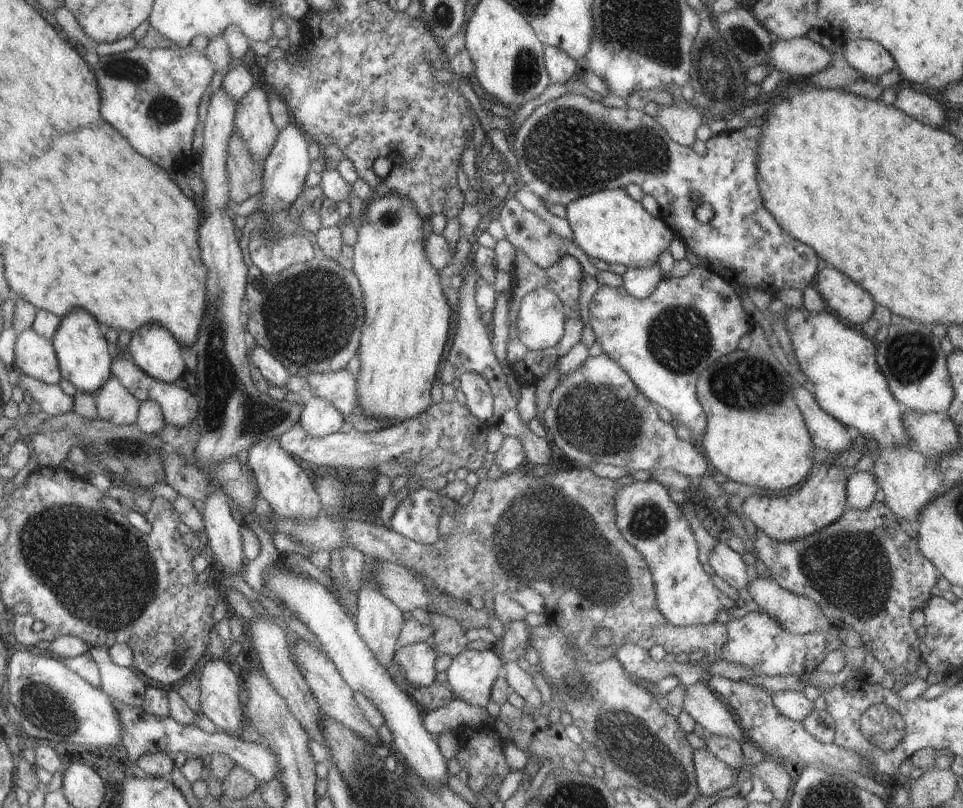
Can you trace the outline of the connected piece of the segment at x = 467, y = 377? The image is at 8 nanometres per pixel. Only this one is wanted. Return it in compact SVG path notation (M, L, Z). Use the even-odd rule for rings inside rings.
M463 372L458 376L465 404L480 421L491 423L493 420L492 394L485 378L475 372Z

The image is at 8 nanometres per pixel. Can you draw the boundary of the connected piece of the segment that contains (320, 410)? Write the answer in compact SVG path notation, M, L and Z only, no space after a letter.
M308 396L303 399L298 423L310 437L326 437L343 424L342 414L325 399Z

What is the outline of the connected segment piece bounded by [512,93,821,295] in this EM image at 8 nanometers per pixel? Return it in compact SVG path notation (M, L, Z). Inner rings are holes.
M563 93L550 102L539 103L536 108L528 115L522 124L517 126L515 133L515 140L513 140L513 154L516 158L519 171L516 176L516 187L529 190L536 197L541 198L544 203L559 203L565 206L576 198L599 192L607 189L624 189L627 184L637 184L644 194L652 196L659 208L659 218L671 229L674 237L681 239L684 246L689 246L689 250L697 256L700 260L700 264L707 267L711 272L722 276L727 282L732 283L735 287L747 290L751 294L767 293L771 295L777 292L781 287L795 288L795 290L801 290L807 283L813 283L821 262L816 255L816 252L806 244L795 240L789 236L771 216L770 212L763 206L759 189L757 188L758 180L756 179L756 158L758 147L758 140L760 139L759 127L743 127L742 129L736 129L734 131L723 131L713 135L706 144L706 153L702 156L697 155L691 147L686 147L677 144L674 140L669 138L669 135L661 128L661 125L657 122L657 119L644 113L642 110L630 110L626 108L612 108L601 105L597 101L592 101L583 95L576 95L574 93ZM697 192L697 198L690 198L689 194ZM699 204L709 204L713 210L713 218L707 223L701 223L695 219L693 210L699 206Z

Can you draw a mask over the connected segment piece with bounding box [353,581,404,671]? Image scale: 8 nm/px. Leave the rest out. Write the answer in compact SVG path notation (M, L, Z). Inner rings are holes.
M368 581L356 592L356 613L354 622L359 636L370 648L371 654L378 663L387 671L392 666L392 658L397 649L396 640L400 633L401 625L404 623L403 614L386 596L374 586L374 581Z

